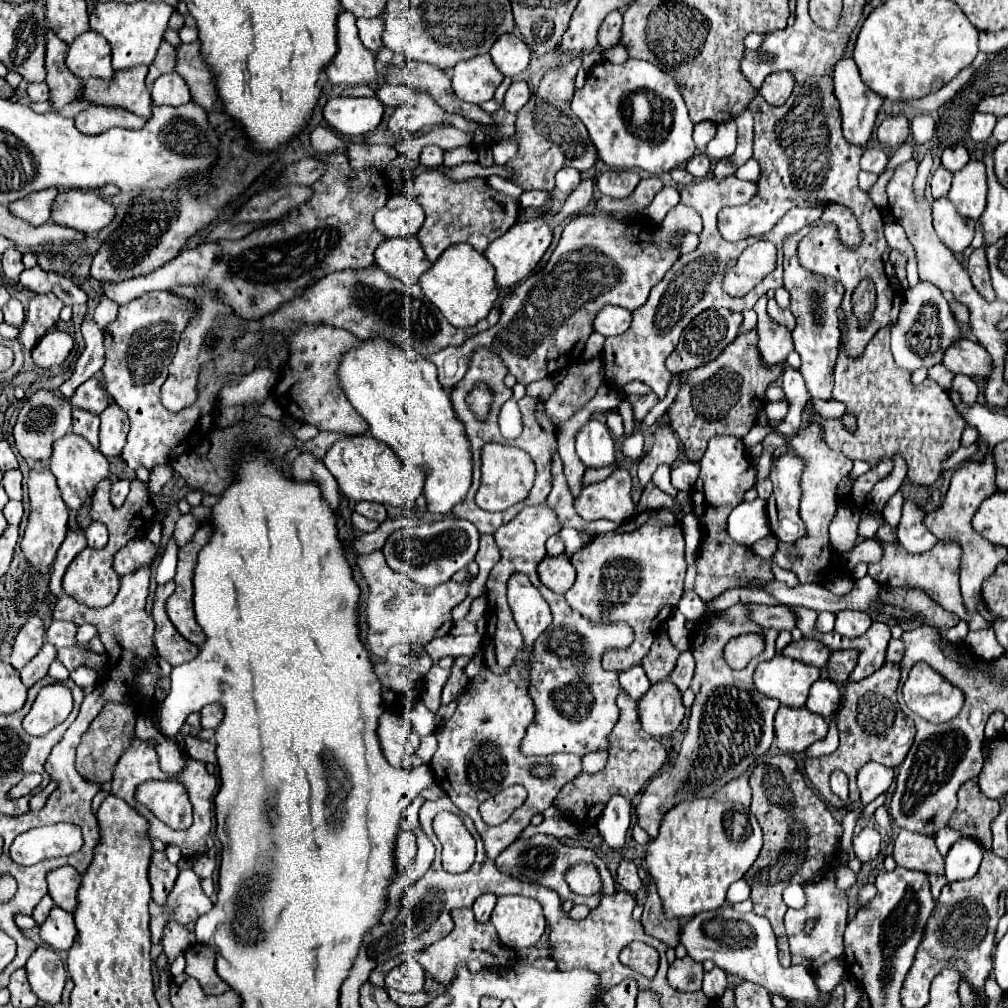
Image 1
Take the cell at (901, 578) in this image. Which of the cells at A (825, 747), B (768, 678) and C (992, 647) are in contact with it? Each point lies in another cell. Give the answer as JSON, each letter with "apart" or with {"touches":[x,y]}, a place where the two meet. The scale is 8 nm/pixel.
{"A":"apart","B":"apart","C":{"touches":[980,629]}}

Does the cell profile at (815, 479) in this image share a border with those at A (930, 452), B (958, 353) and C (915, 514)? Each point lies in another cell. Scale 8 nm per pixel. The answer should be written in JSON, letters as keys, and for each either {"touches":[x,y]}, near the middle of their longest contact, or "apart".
{"A":{"touches":[828,444]},"B":"apart","C":"apart"}

